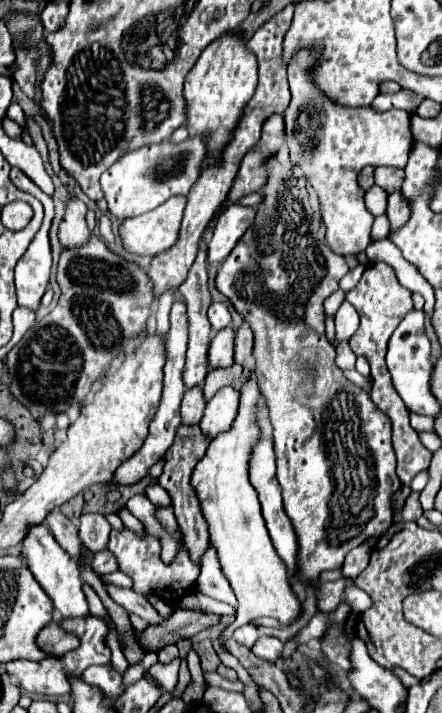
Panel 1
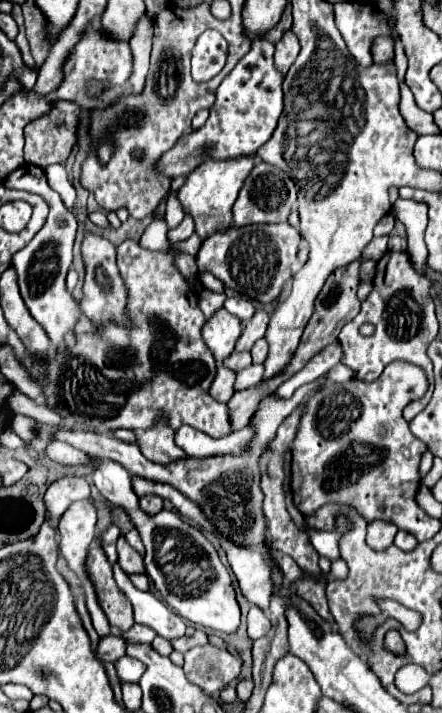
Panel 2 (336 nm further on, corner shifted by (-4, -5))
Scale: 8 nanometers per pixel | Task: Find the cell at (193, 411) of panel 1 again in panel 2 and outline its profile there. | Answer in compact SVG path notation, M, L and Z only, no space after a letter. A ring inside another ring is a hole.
M220 364L218 374L210 388L212 396L216 396L216 400L220 400L220 402L228 402L234 396L234 380L236 380L236 372Z

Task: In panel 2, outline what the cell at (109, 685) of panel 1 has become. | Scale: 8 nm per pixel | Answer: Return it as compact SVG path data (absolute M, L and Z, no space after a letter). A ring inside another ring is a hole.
M130 656L120 658L114 666L116 666L116 672L118 672L118 678L122 682L132 682L132 684L138 684L140 676L146 672L144 662L140 662L136 658L130 658Z

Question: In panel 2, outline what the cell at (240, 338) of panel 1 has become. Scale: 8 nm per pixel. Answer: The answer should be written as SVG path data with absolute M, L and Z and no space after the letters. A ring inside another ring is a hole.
M262 338L262 340L258 340L258 342L254 344L254 348L252 348L252 358L254 358L254 362L258 364L258 362L264 362L266 356L268 356L268 342Z

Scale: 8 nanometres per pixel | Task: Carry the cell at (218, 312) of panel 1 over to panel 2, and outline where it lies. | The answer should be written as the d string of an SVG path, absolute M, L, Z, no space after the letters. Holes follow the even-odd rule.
M244 296L228 298L226 304L224 304L224 308L226 308L230 314L238 316L242 322L246 322L246 320L248 320L250 316L254 316L254 312L256 312L256 306L252 304L252 300L248 300L248 298L244 298Z

